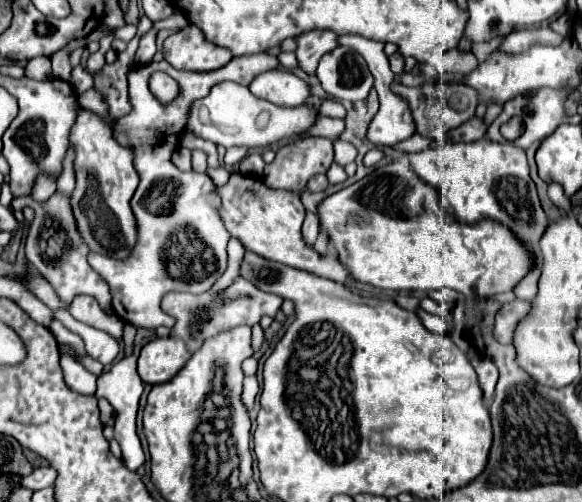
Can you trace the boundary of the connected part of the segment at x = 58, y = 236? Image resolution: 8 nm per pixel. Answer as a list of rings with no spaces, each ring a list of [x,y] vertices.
[[[56,191],[44,203],[30,201],[30,207],[34,209],[34,219],[30,223],[28,237],[26,237],[26,259],[28,259],[28,263],[40,273],[40,277],[44,277],[54,287],[54,291],[58,293],[58,297],[62,301],[70,303],[76,295],[86,293],[86,295],[92,295],[100,303],[102,309],[110,307],[108,283],[88,263],[90,247],[86,245],[86,241],[82,239],[82,235],[76,227],[70,197]]]

